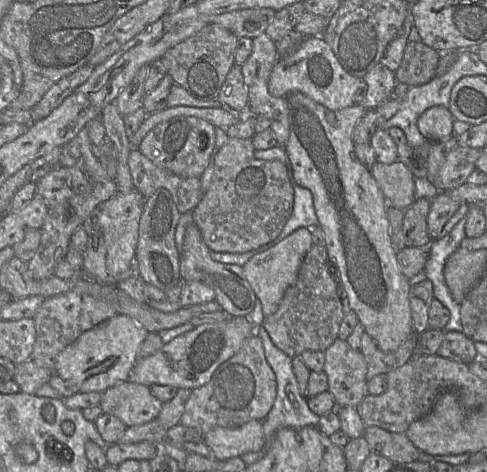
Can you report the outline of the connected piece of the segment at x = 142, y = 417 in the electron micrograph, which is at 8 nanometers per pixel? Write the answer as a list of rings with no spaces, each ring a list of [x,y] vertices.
[[[129,380],[119,382],[102,392],[99,403],[104,413],[120,419],[126,427],[145,424],[157,418],[163,403],[150,391],[150,387]]]

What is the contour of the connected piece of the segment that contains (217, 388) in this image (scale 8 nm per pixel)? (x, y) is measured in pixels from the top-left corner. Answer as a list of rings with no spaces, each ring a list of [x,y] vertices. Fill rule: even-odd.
[[[251,335],[206,384],[191,390],[180,423],[203,434],[215,427],[235,428],[251,420],[263,420],[274,404],[277,380],[266,359],[261,338]]]

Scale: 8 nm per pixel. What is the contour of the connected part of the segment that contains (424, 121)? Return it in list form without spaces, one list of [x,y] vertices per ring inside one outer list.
[[[433,106],[418,118],[420,133],[429,141],[446,141],[453,136],[454,117],[447,107]]]

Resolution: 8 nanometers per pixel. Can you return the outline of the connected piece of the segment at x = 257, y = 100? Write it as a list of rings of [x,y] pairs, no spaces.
[[[265,33],[252,40],[252,53],[248,60],[242,65],[244,82],[247,86],[249,96],[248,109],[246,112],[254,116],[264,116],[269,118],[272,121],[270,129],[275,133],[278,145],[284,147],[290,135],[286,102],[284,98],[272,96],[268,88],[271,72],[279,58],[279,50],[276,46],[276,42]]]

